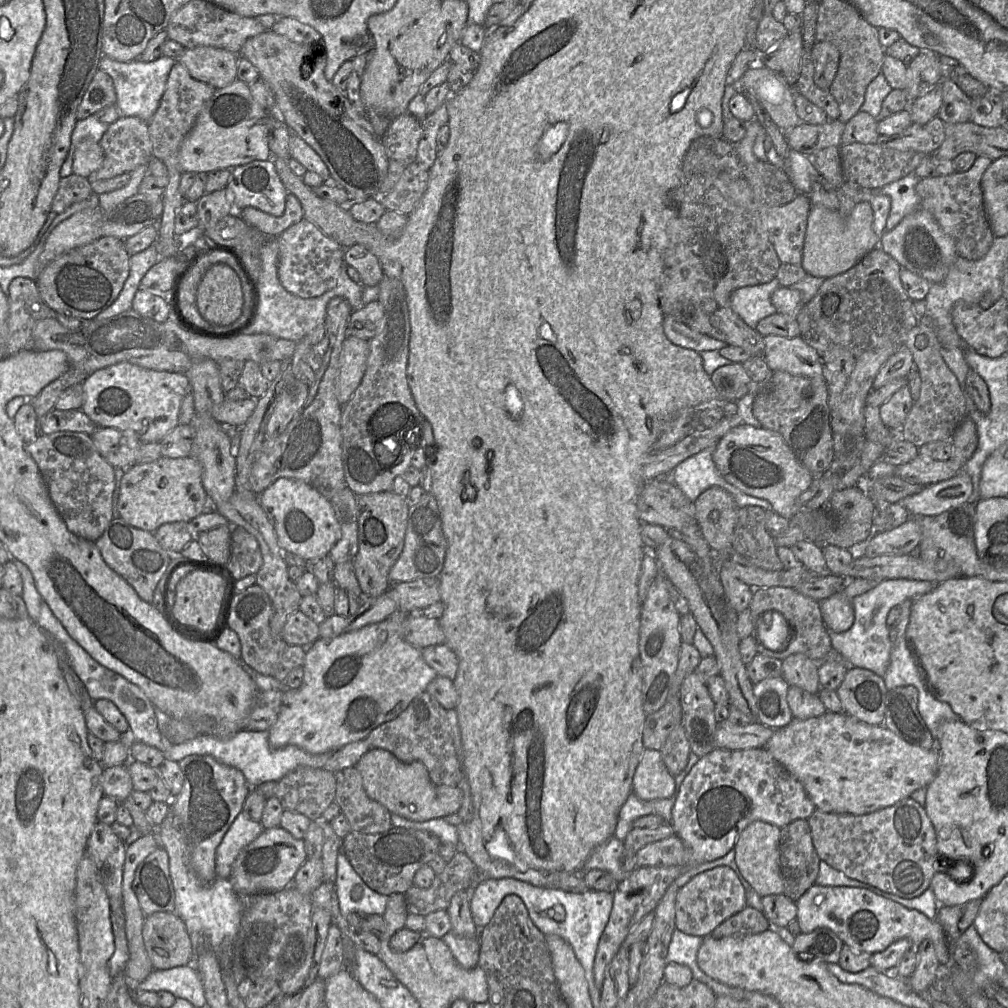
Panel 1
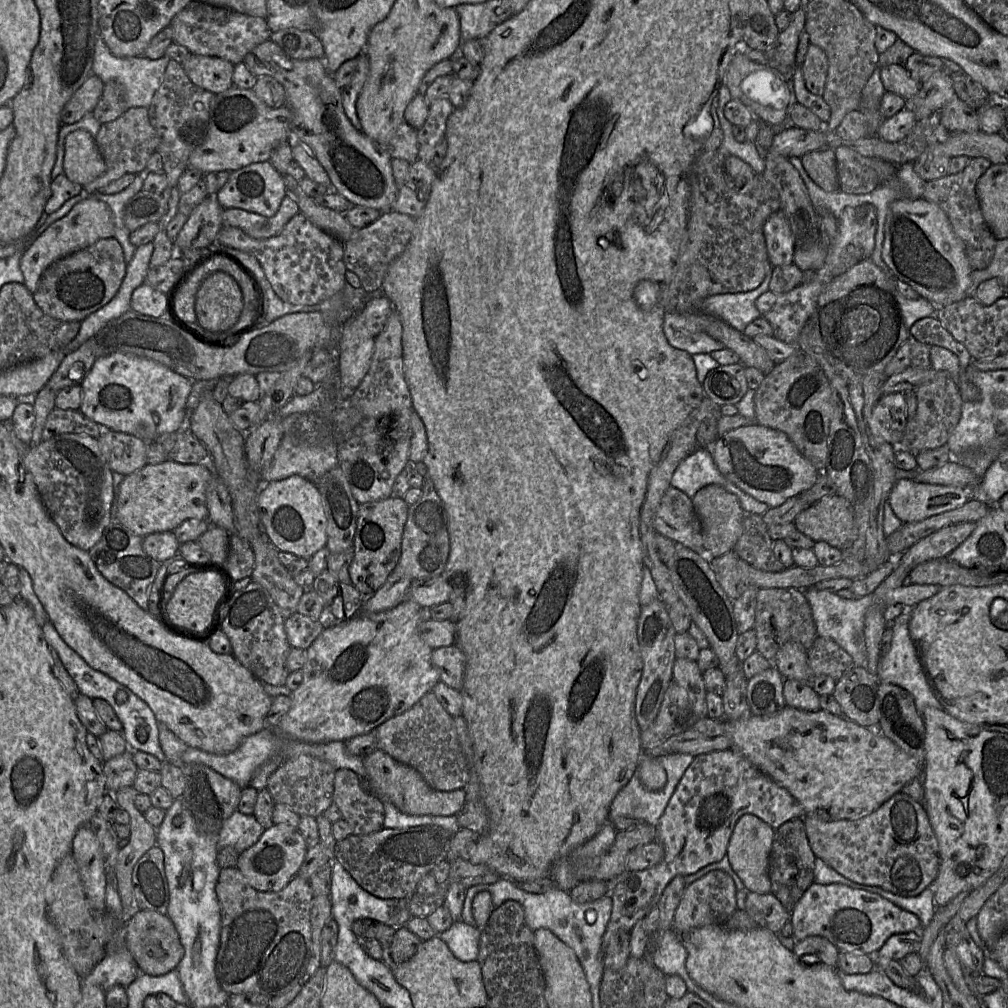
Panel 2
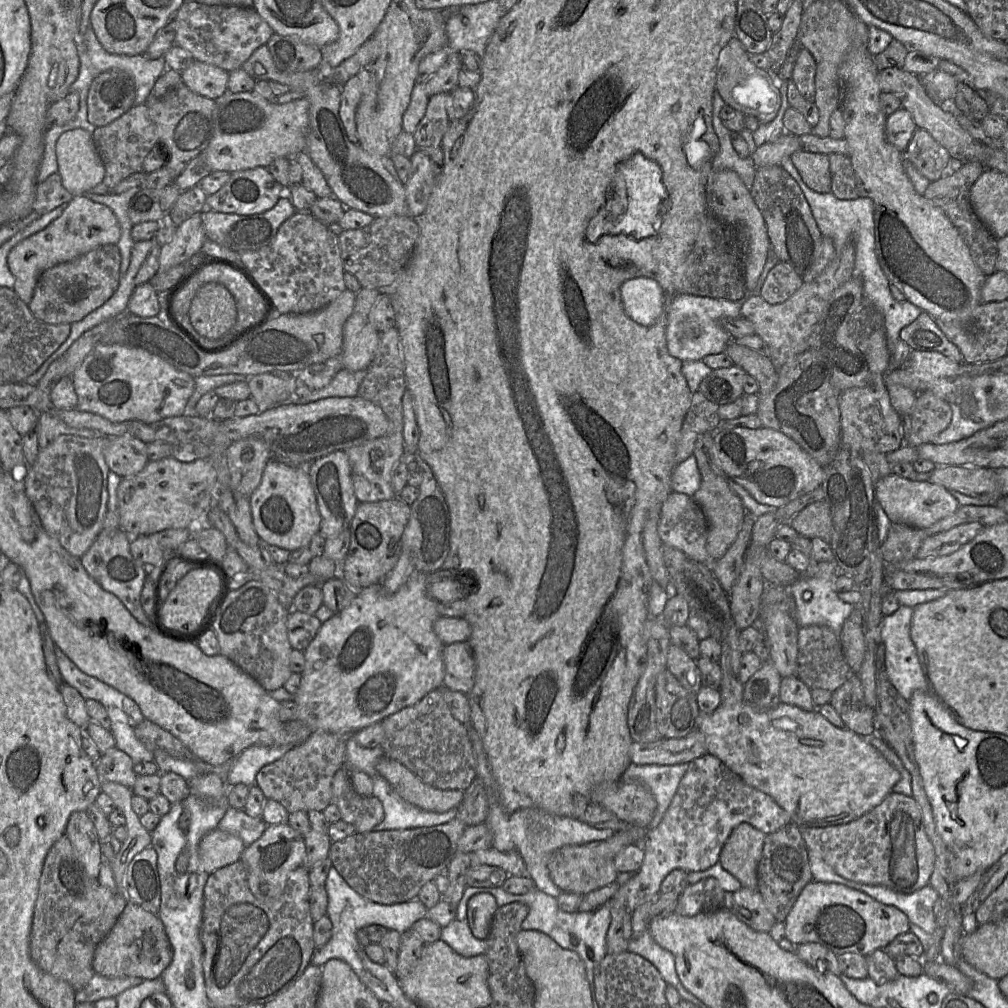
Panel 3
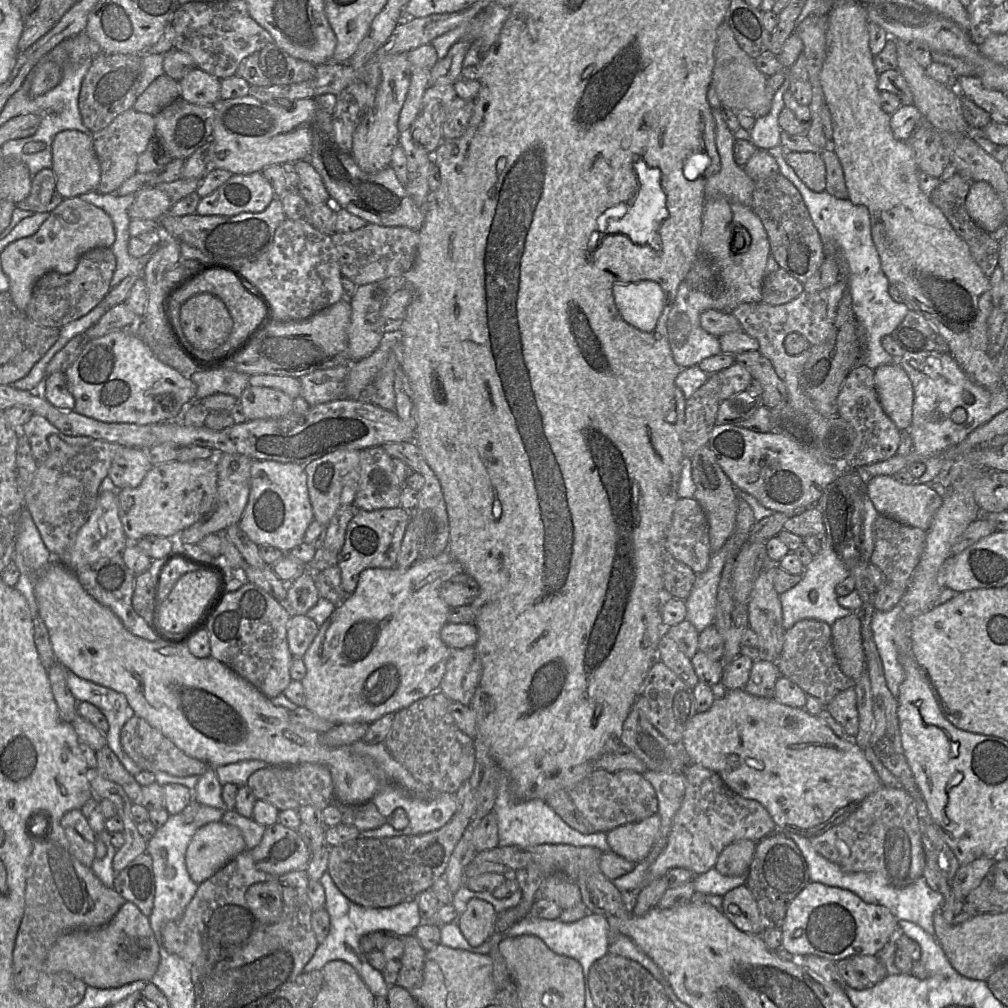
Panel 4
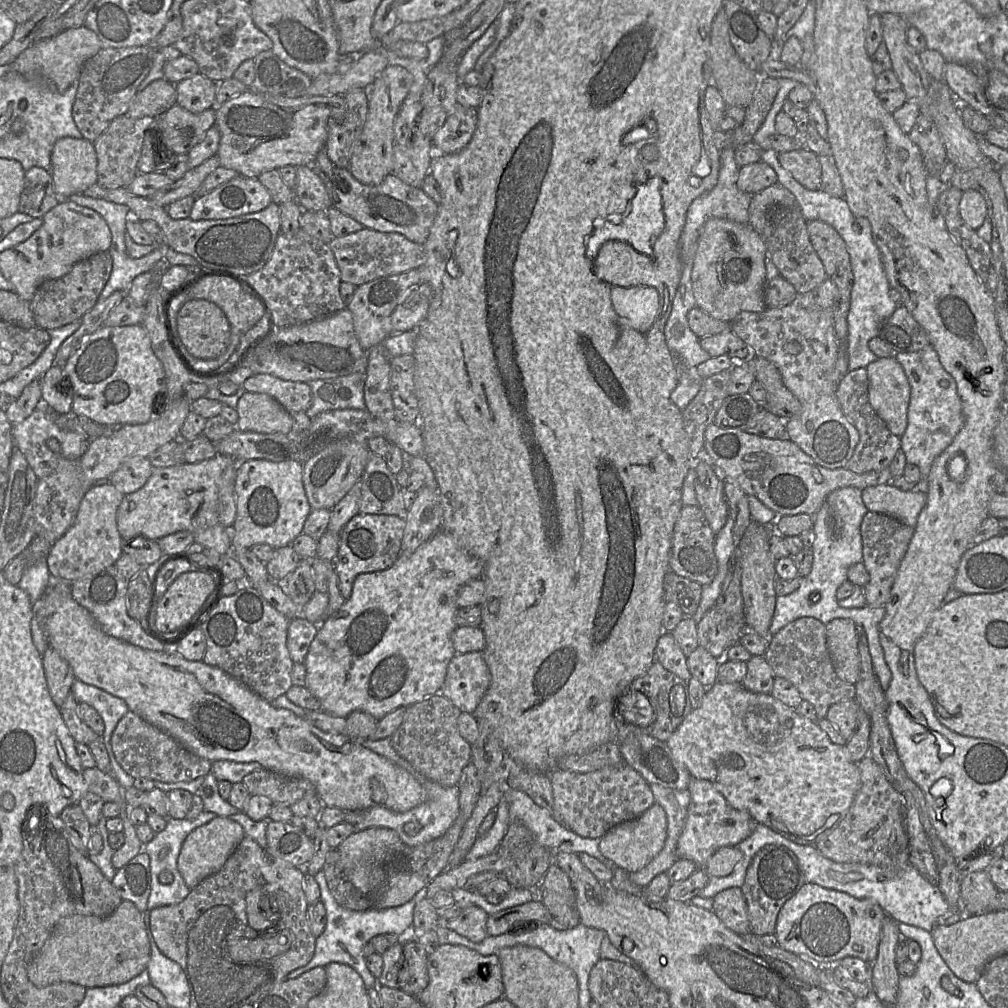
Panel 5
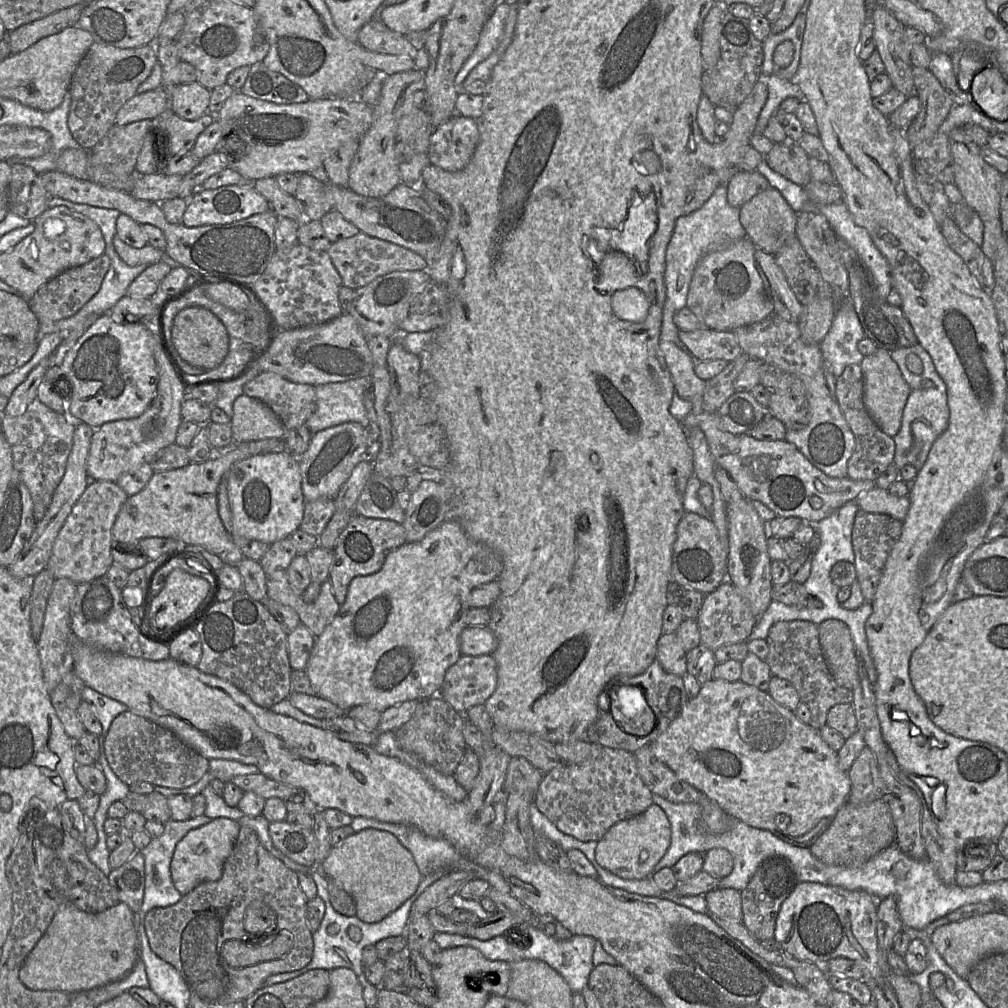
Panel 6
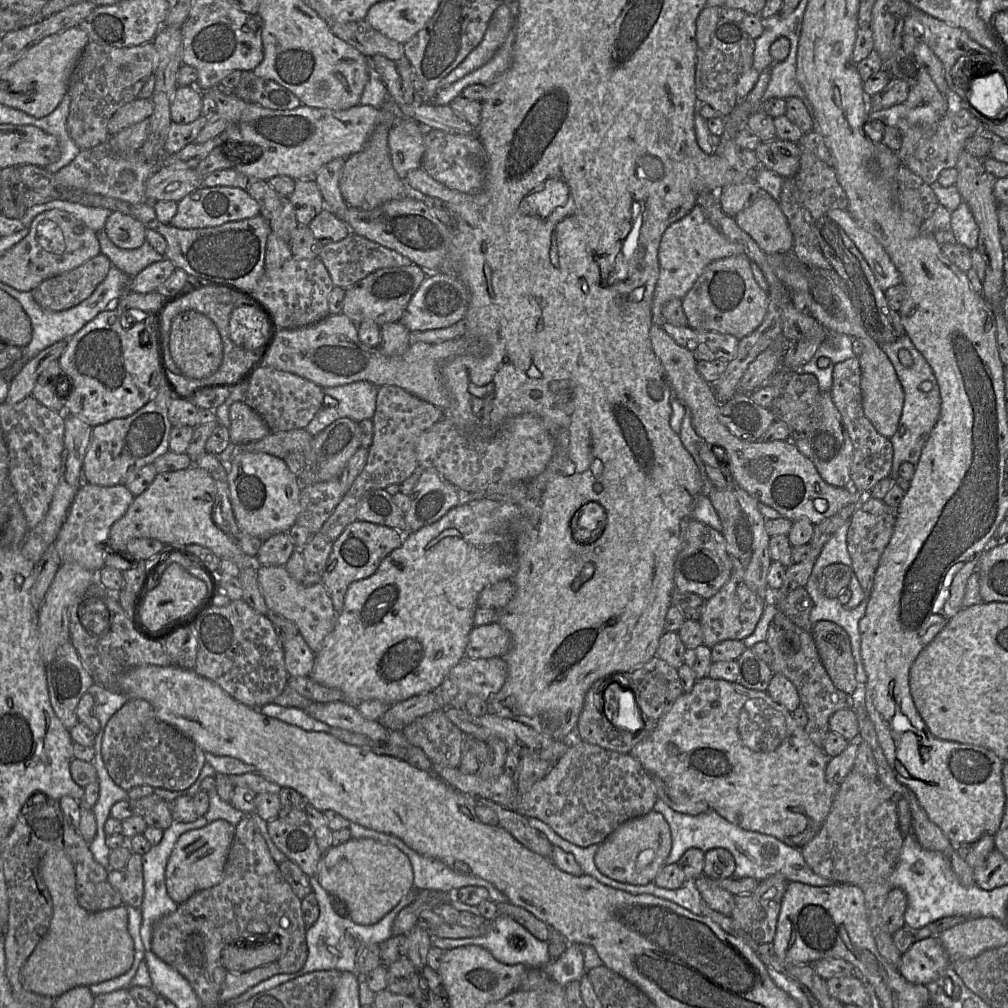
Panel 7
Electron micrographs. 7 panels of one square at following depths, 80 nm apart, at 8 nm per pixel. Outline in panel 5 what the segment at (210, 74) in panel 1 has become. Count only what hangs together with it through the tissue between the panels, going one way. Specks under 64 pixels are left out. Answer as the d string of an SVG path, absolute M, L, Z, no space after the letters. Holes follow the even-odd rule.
M198 72L175 85L176 104L192 113L200 113L211 107L215 108L218 84Z

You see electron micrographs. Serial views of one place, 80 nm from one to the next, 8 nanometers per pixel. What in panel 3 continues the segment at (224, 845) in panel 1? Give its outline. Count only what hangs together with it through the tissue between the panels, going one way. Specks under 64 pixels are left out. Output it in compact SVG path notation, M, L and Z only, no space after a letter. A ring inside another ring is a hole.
M229 807L217 828L239 837L247 847L262 836L266 826L262 819L252 818L243 810Z

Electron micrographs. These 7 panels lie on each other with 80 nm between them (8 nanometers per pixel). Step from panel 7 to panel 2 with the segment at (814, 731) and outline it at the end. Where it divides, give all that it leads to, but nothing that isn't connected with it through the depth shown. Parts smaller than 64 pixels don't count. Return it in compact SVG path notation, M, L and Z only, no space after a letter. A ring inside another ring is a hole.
M818 636L807 650L808 665L813 678L827 675L838 681L855 665L851 656L831 638Z

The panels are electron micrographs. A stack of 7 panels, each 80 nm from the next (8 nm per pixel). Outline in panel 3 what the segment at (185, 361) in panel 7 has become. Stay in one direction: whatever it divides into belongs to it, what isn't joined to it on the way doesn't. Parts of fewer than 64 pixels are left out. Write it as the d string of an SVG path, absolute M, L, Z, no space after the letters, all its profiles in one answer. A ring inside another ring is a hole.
M218 283L202 286L194 296L189 309L192 328L207 338L219 338L229 333L237 319L232 294Z

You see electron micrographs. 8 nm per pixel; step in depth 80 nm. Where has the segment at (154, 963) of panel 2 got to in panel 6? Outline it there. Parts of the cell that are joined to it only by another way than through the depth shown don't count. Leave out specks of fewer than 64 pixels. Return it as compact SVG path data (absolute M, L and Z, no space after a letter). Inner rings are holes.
M120 901L103 912L88 913L71 902L64 902L24 960L19 978L31 990L58 990L74 994L124 979L139 959L134 912L128 904Z

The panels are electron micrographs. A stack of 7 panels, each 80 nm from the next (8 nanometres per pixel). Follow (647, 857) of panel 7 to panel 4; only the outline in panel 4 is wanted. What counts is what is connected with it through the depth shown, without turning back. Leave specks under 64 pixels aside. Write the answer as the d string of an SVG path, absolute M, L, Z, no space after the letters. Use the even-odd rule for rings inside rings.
M658 813L639 822L628 823L607 832L610 850L633 863L645 859L655 844L660 832L661 819Z

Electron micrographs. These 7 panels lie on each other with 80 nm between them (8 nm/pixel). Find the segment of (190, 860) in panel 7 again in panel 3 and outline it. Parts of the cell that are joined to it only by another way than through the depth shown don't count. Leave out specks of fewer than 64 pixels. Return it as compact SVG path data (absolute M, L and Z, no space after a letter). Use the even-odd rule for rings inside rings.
M216 828L207 833L199 843L200 866L204 872L213 874L240 860L245 848L246 845L239 837Z

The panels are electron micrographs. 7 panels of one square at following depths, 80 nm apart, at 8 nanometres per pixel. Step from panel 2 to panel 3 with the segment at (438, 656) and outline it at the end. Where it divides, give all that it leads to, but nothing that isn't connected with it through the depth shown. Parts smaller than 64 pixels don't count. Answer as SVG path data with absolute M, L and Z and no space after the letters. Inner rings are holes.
M468 641L445 645L443 662L443 685L450 690L469 694L474 685L475 658Z

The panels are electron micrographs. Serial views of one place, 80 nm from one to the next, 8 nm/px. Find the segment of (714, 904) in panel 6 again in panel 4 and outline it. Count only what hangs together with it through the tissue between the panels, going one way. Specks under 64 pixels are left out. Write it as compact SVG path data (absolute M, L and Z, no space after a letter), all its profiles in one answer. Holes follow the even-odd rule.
M745 884L722 897L721 910L742 932L760 935L765 931L757 902Z

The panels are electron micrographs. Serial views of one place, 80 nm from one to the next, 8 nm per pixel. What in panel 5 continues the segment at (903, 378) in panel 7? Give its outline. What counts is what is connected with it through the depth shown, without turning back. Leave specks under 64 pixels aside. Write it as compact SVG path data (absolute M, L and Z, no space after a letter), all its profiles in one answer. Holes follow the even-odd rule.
M932 346L915 352L896 352L893 357L903 367L911 389L907 427L900 436L900 449L907 463L918 466L921 479L926 480L934 460L951 444L964 425L962 402L955 380L944 369Z

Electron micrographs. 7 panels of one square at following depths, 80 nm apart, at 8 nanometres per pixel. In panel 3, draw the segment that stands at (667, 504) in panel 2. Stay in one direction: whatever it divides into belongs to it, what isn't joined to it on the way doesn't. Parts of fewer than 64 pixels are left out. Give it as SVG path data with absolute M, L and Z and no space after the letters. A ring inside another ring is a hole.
M672 491L662 505L657 531L662 544L682 551L688 559L709 563L710 557L706 549L708 521L693 497Z

